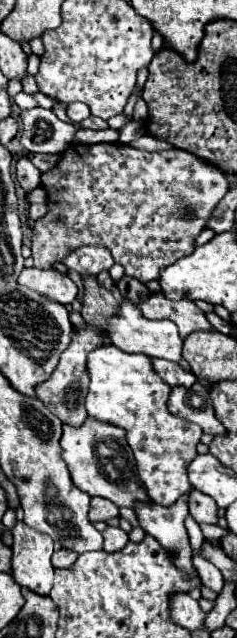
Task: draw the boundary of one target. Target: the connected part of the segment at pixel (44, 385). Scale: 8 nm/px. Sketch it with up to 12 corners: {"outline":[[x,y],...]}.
{"outline":[[78,329],[36,397],[62,421],[80,427],[86,355],[102,331]]}

